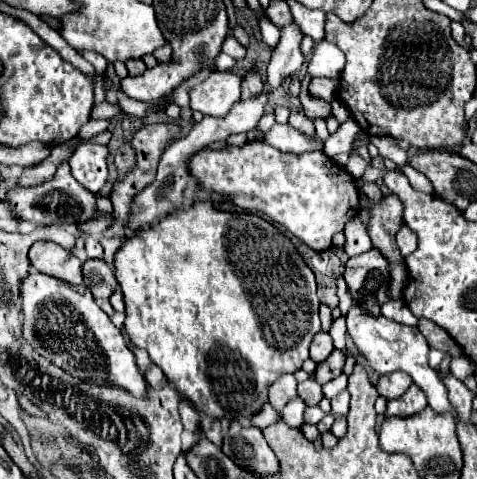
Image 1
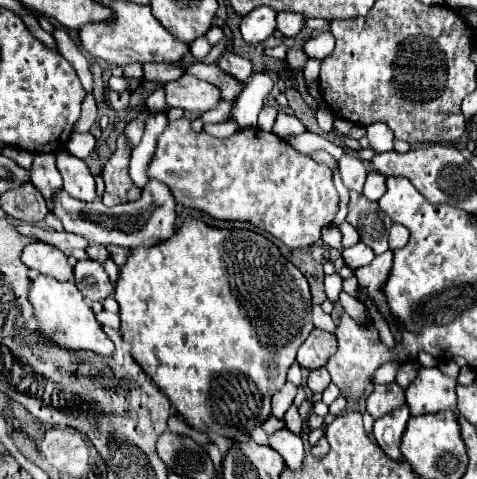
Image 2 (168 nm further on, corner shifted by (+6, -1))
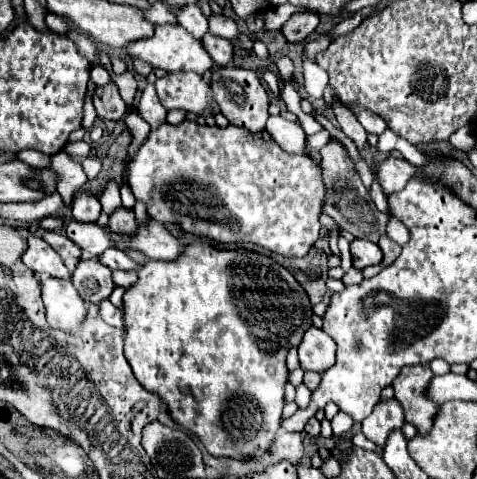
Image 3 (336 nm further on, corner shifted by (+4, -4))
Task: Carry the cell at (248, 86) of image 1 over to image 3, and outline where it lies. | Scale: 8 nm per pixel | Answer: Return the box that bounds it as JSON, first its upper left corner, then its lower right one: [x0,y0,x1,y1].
[202,33,234,67]

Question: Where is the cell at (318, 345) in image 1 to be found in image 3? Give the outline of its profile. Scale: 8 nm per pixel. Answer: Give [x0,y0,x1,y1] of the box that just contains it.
[298,327,336,373]

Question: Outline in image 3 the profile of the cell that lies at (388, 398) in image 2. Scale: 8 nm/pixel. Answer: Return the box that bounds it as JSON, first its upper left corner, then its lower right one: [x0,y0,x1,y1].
[362,399,406,447]

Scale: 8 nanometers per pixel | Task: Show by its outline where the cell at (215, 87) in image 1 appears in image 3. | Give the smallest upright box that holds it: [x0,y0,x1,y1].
[156,73,208,115]

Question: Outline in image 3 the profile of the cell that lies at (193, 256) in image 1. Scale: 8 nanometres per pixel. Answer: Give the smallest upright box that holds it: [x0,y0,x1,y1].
[124,241,312,459]

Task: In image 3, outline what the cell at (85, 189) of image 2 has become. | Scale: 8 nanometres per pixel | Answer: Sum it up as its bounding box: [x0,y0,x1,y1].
[72,189,100,221]

